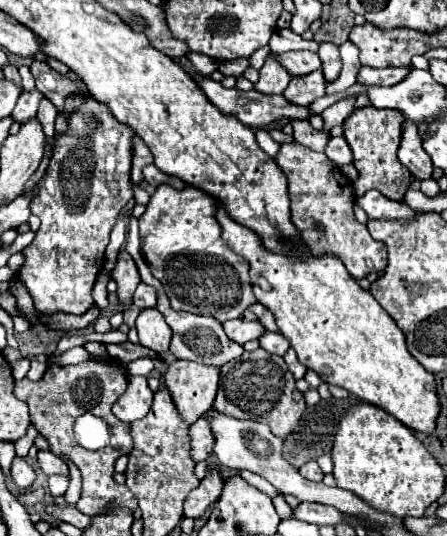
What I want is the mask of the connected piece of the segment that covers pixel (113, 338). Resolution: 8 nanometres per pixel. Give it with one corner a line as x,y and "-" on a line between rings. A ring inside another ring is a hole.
113,330
113,332
109,332
109,334
91,334
89,336
91,340
97,340
97,342
125,342
127,340
127,334
123,334
123,332
119,332
119,330

